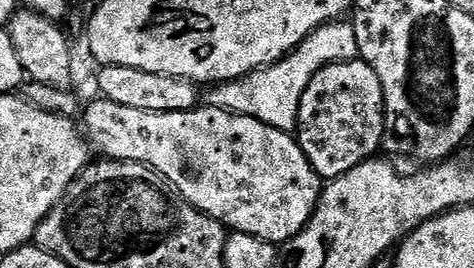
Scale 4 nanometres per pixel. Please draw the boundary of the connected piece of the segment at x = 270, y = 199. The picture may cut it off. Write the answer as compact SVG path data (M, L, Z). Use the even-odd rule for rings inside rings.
M103 97L97 98L97 100L97 103L92 103L89 107L87 104L82 111L82 118L84 117L82 131L89 144L95 150L97 147L104 154L101 156L105 160L121 159L124 163L145 163L151 171L157 171L164 178L164 182L171 185L174 188L175 194L179 195L185 203L189 203L190 206L196 207L202 213L209 215L210 218L223 223L225 228L235 229L247 235L265 239L267 243L280 245L295 237L312 220L312 214L320 200L322 180L320 176L314 173L310 161L306 161L306 153L302 153L300 144L296 142L289 132L282 129L274 129L254 117L236 115L233 111L224 111L203 105L197 106L195 111L183 111L182 113L146 113L142 109L126 109L126 105L114 105L114 101Z

